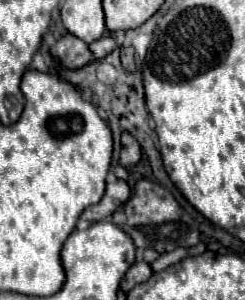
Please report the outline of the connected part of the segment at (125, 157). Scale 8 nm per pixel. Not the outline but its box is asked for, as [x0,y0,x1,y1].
[119,133,141,167]

